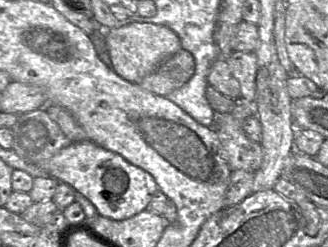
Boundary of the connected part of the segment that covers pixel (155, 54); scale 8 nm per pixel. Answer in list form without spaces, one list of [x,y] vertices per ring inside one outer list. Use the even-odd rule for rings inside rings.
[[[124,22],[116,28],[106,30],[105,44],[111,60],[111,68],[121,78],[136,84],[182,48],[179,36],[164,25]]]

